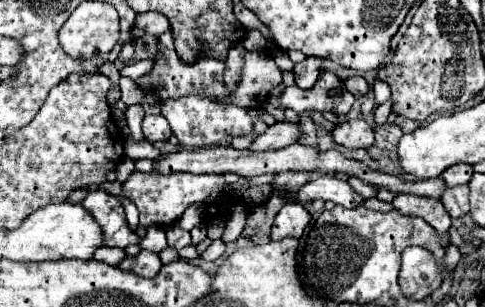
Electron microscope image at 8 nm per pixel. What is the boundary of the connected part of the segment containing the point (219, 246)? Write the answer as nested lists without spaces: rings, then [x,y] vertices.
[[[212,241],[212,245],[200,255],[204,261],[216,261],[224,253],[224,243],[222,241]]]

